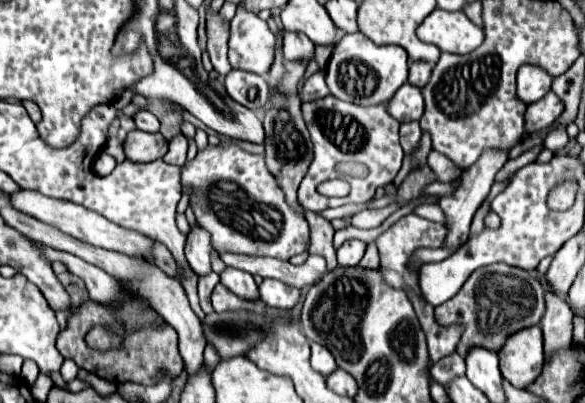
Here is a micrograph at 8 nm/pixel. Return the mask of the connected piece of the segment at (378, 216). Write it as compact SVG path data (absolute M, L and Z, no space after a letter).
M391 203L391 206L387 208L381 208L381 210L363 210L363 212L357 212L353 218L351 218L351 224L355 228L377 228L387 216L390 216L399 208L403 207L405 204Z

